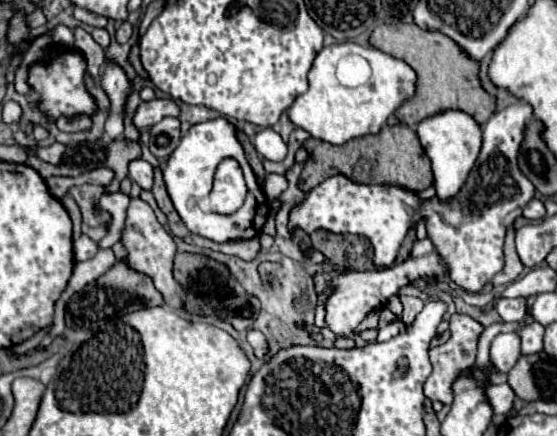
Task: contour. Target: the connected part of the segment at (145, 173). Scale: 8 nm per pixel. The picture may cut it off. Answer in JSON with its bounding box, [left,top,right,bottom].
[128,159,154,189]

